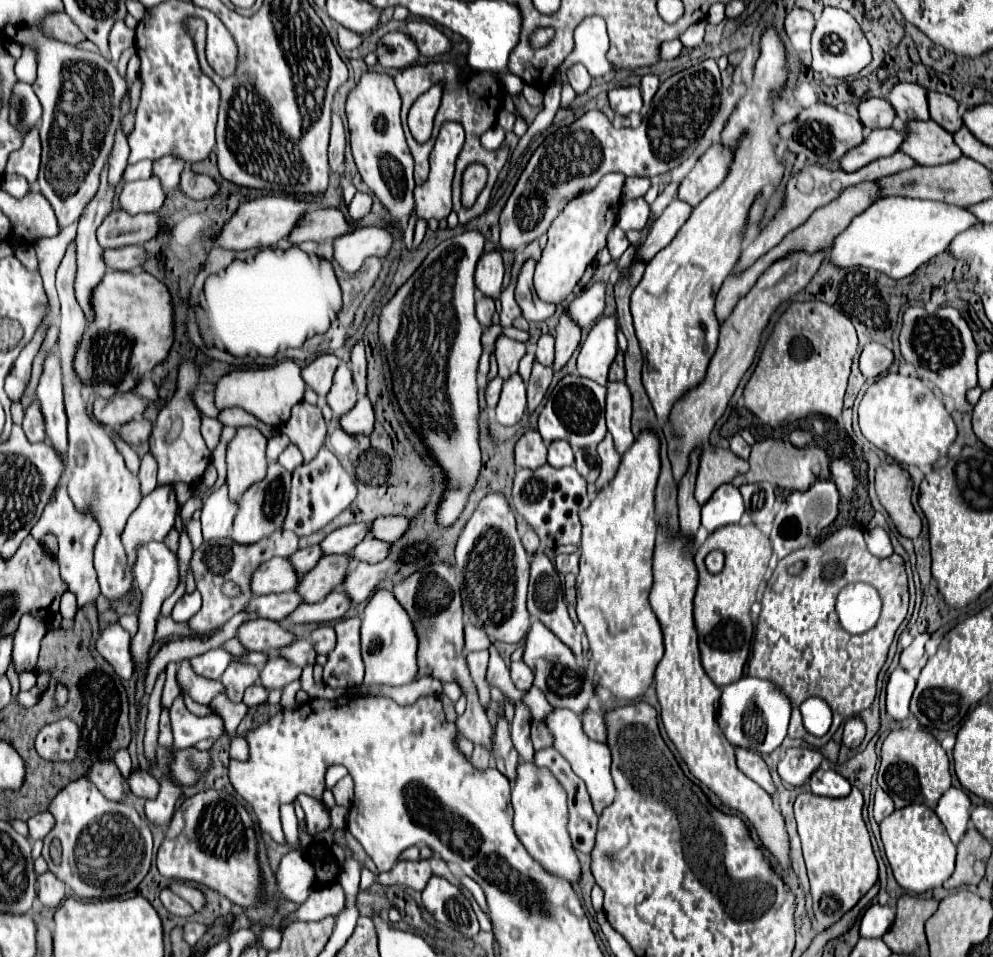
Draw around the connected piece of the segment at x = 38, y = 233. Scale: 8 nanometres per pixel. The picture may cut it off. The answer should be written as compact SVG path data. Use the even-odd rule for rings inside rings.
M40 193L27 194L27 200L17 200L17 208L9 208L9 218L19 218L27 230L27 242L51 238L61 232L51 204Z

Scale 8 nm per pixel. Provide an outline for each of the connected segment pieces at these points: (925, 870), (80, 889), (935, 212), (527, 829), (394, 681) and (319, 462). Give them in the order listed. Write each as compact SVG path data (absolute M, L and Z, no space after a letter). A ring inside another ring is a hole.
M909 804L901 810L895 810L881 824L881 840L885 846L887 860L891 864L893 876L899 886L915 894L933 890L941 886L955 868L955 844L949 840L937 814L919 804Z
M87 778L71 782L55 800L49 812L55 816L55 828L47 834L43 858L49 870L63 880L81 898L115 898L135 890L149 872L153 838L149 824L131 804L111 802ZM57 838L63 846L61 864L53 864L49 846Z
M881 198L865 212L855 216L851 224L835 238L829 260L835 268L865 266L887 274L889 278L905 278L921 264L941 254L951 240L971 228L975 220L965 208L913 198Z
M519 760L517 776L511 786L511 802L515 810L513 828L527 852L551 874L577 884L581 868L567 834L567 798L563 786L559 786L555 776L551 776L547 768L539 768L533 762Z
M383 588L377 590L363 612L363 624L361 624L361 654L365 662L365 684L367 686L373 686L373 684L403 686L413 682L415 648L417 648L415 630L411 628L411 620L407 612L403 612L393 592Z
M321 448L319 456L311 460L311 464L301 464L293 472L289 512L283 528L293 530L297 536L311 536L319 532L323 526L327 526L333 518L337 518L343 510L347 510L355 498L357 498L355 480L345 472L345 468L339 464L333 452Z

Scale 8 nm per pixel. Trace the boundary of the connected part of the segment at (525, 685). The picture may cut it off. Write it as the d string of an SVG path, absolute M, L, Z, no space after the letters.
M511 662L511 680L513 680L515 688L527 692L533 684L533 672L523 662Z

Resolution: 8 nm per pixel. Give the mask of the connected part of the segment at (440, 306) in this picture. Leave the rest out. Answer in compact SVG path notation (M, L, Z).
M479 232L441 242L389 300L379 320L379 338L387 350L399 406L449 474L449 490L437 512L441 526L451 526L459 518L481 468L475 374L483 328L475 316L473 274L483 244Z

